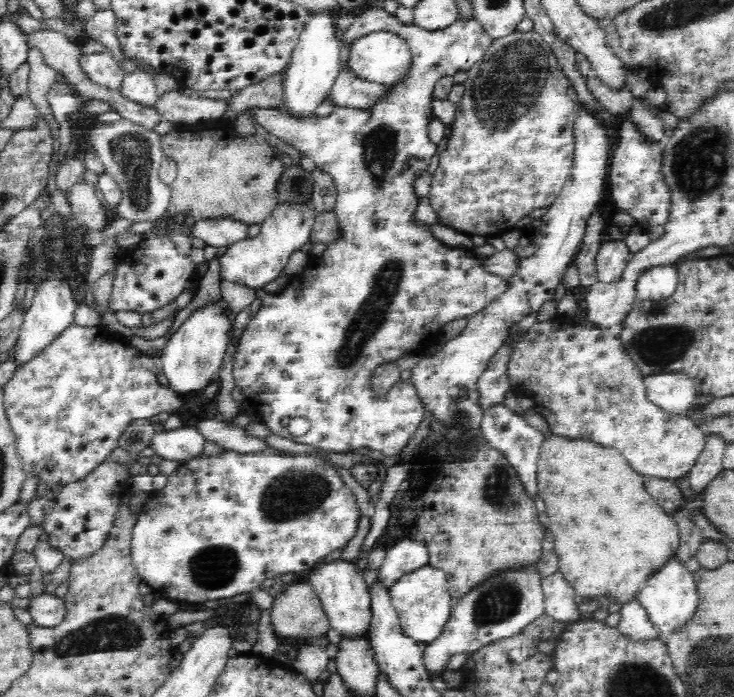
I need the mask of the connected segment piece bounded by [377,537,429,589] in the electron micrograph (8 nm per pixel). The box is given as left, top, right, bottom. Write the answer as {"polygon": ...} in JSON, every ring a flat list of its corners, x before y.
{"polygon":[[404,538,386,550,377,582,389,589,399,578,426,564,429,564,428,551,421,538]]}

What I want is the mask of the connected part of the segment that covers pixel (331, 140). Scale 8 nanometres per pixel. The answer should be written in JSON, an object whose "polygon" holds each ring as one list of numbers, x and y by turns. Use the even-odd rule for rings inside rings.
{"polygon":[[374,8,368,10,354,19,354,22,340,36,340,46,348,46,355,40,358,40,366,30,383,28,386,32,396,33,408,45,410,53,410,62,404,78,396,80,395,83,386,85,384,92,374,101,374,104,368,108,342,108,336,107,331,110,331,113,324,118,310,116,310,118,302,120,294,120,287,114,280,114,271,108,251,108,249,114,253,119,260,124,265,130,274,134,284,143,291,145,294,149,302,154,306,154,316,165,316,169,324,173,324,175,332,178,333,184,336,185,336,200,333,212,338,217,338,226,340,227,340,236,336,240,327,244,324,252,315,259,307,263,304,272,300,275,295,275,291,279,290,284,282,290,282,292,265,292,263,289,257,290,256,294,260,300,260,307,254,318,248,322,244,328,240,338,238,339,238,350,235,354,233,376,235,386,242,389,248,405,254,414,258,416,258,420,268,427,271,434,277,434,282,438,289,438,300,444,308,444,314,448,322,448,326,452,334,452,334,454,348,454,348,452,356,452,360,448,368,448,372,452,381,452,384,456,397,456,404,452,404,448,410,444,414,435,420,427,424,415,426,414,426,405,424,401,418,398,418,391,410,378,406,381,400,380,386,392,386,394,377,394,372,391,371,374,372,371,383,362,396,361,400,357,412,353,421,353,428,344,436,341,441,334,442,326,446,326,452,320,458,318,468,318,473,313,483,309,492,300,496,300,498,296,505,290,505,280,493,274,488,274,481,269,479,260,473,256,471,249,467,246,452,247,448,246,440,240,434,238,431,226,428,224,418,224,416,222,416,208,418,208,418,194,414,190,414,182,426,174,432,156,437,153,437,144,434,144,428,136,428,124,433,114,432,100,434,100,434,88,438,80,446,78,446,76,454,76,456,72,467,72,476,62,482,60,484,53,488,50,492,40,484,34,482,27,473,18,458,19,446,28,429,31,418,27,412,23,405,25,395,17,389,8],[292,418,306,418,310,422,310,429,301,436,293,436,288,430,289,420]]}

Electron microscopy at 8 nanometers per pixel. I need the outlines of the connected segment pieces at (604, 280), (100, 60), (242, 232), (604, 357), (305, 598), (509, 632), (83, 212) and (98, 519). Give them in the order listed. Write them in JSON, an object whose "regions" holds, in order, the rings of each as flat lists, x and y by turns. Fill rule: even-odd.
{"regions":[[[604,240,595,262,598,283,606,285,620,283,629,253,624,240]],[[110,51,93,54,81,53,77,63,81,73,84,73,90,82,112,90,121,88,125,74,118,61,110,55]],[[222,218,204,220,190,228,190,236,201,238,206,246,214,246,219,251,236,242,248,238,248,225,233,219]],[[551,318,536,321,522,336,515,336,516,329,517,326,510,332,510,339,514,339,516,344,508,362,509,381,512,388,531,398,533,407,545,418,552,435,570,440,589,440,604,448,615,447,632,470,643,478,676,483,689,474,706,448,706,432,688,414,668,413,647,399,644,378,619,341,619,325,610,330,598,330,590,324,586,328,573,323,562,326]],[[297,579,272,602,270,612,274,631,284,638,320,638,331,624,313,586]],[[536,564,508,567,481,580,471,591,456,597,451,608,450,618,445,624,441,636,430,645,426,645,423,652,423,660,429,675,442,675,447,670,447,665,453,655,472,653,480,650,485,645,492,644,496,640,514,636,522,632,527,624,545,613,543,580]],[[84,179,78,180,66,193,67,201,71,206,72,216,78,223,78,230,102,232,108,226,106,209,96,197,94,188]],[[107,459,84,480,63,486,54,499,52,512,44,518,44,531,48,533,50,544,64,556,72,557,72,562,96,552,105,543,126,487,125,480,130,476,128,469,118,461]]]}

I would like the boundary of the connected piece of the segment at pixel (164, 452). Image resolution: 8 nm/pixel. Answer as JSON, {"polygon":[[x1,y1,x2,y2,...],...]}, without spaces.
{"polygon":[[194,427,163,430,152,437,148,453,160,455,163,459,183,461,202,453,205,443,205,438]]}

